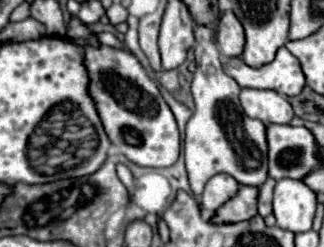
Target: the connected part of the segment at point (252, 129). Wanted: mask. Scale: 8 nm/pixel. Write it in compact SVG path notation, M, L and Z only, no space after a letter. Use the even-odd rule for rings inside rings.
M196 26L194 28L194 36L198 40L198 46L194 48L196 54L196 66L198 70L194 72L194 80L192 80L192 96L194 96L194 114L186 124L186 138L184 138L184 156L186 156L186 172L188 172L188 180L190 180L190 188L192 194L196 198L202 196L202 190L206 186L206 182L214 176L214 174L230 174L238 184L246 184L246 186L262 186L262 182L268 178L268 162L266 162L266 126L260 120L252 120L244 114L238 94L240 94L240 86L236 84L234 78L230 78L224 70L222 64L218 60L218 48L212 42L212 28L206 26Z

